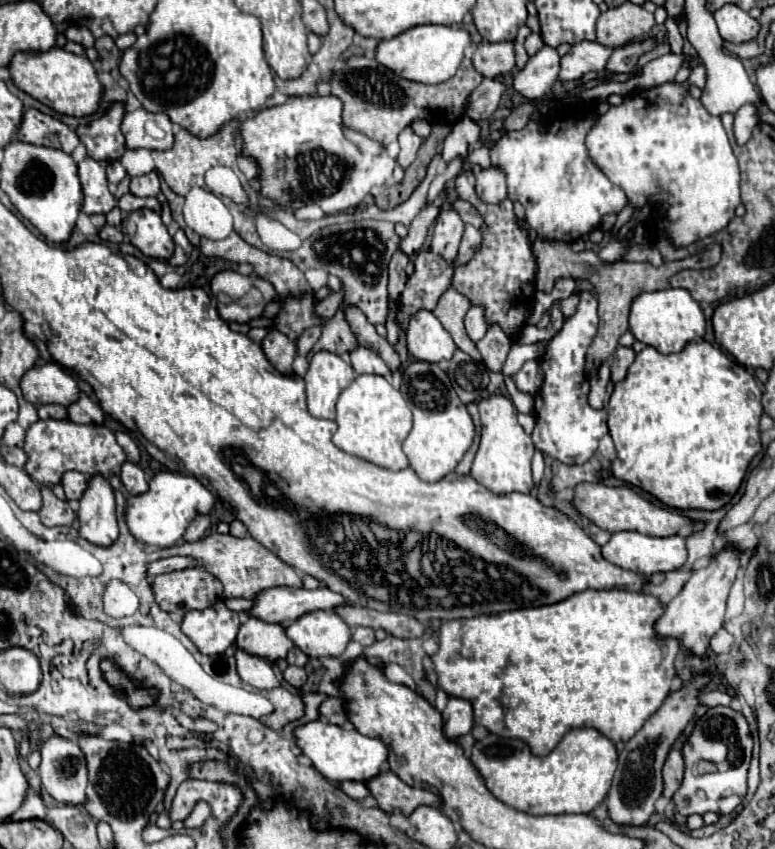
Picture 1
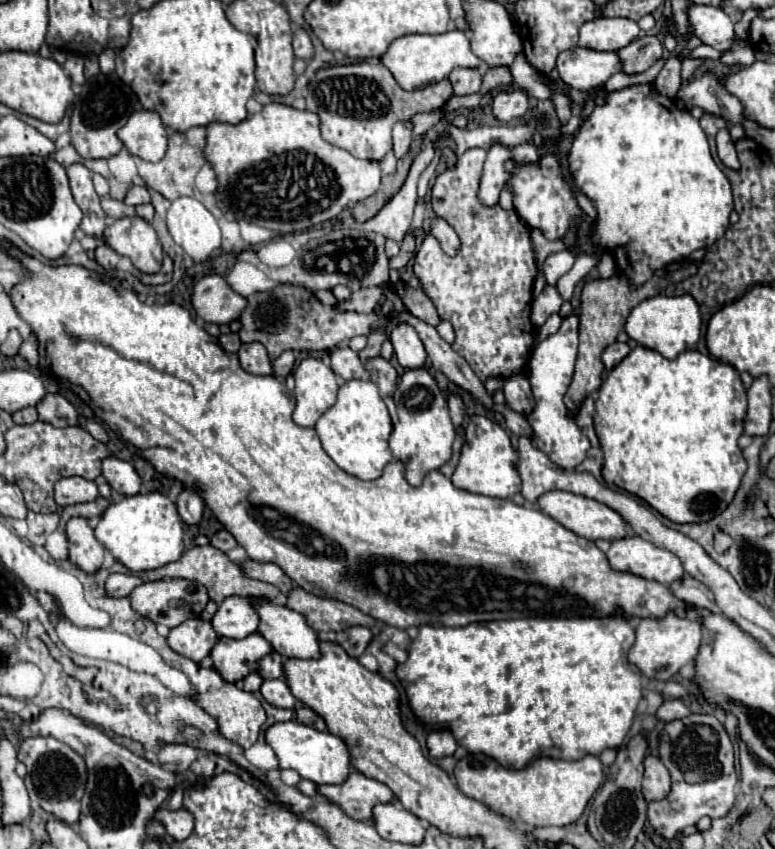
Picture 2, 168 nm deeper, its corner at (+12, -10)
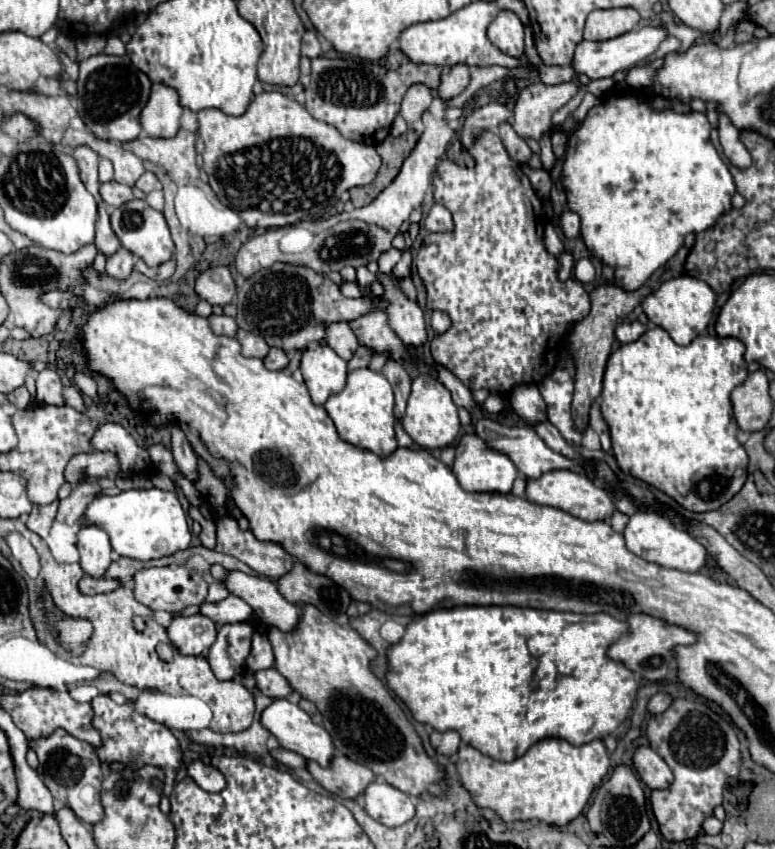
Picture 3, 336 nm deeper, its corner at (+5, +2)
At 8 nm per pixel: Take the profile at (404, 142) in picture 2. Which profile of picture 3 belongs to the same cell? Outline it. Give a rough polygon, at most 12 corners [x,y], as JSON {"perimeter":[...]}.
{"perimeter":[[425,85],[409,87],[401,103],[407,125],[429,109],[433,93]]}

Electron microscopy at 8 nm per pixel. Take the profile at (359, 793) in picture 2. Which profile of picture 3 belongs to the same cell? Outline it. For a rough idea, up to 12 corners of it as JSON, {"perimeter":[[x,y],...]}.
{"perimeter":[[341,753],[323,769],[307,761],[319,785],[341,799],[357,799],[377,775]]}

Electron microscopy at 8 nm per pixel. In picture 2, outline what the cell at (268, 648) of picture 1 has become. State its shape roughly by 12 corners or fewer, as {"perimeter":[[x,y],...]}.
{"perimeter":[[260,633],[220,637],[210,653],[228,683],[258,669],[272,647]]}

